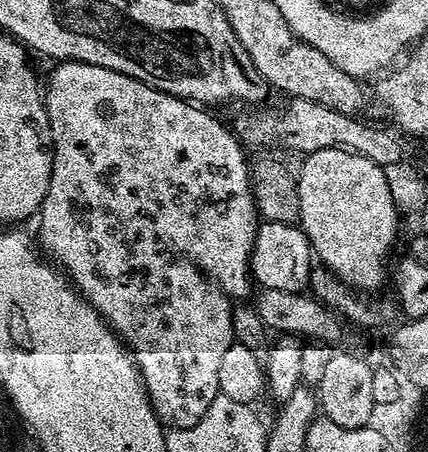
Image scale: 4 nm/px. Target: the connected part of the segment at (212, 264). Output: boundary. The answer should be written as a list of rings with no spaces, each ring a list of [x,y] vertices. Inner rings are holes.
[[[58,61],[54,66],[57,67],[50,72],[49,86],[47,82],[47,89],[43,94],[49,117],[49,134],[53,137],[53,171],[47,196],[35,218],[36,241],[40,249],[77,287],[78,294],[92,304],[94,310],[109,323],[113,333],[129,347],[133,359],[137,361],[137,371],[141,373],[141,378],[145,382],[149,402],[162,426],[170,430],[191,428],[193,424],[198,424],[217,394],[222,393],[219,363],[223,360],[223,352],[227,352],[227,348],[235,341],[232,332],[231,302],[225,299],[223,291],[216,290],[201,275],[201,270],[206,270],[233,300],[244,299],[244,294],[248,292],[249,286],[251,287],[249,257],[253,255],[259,215],[253,199],[251,166],[248,161],[245,163],[246,147],[226,123],[224,126],[215,115],[205,111],[208,109],[190,104],[184,98],[156,90],[148,82],[141,82],[138,78],[132,78],[123,72],[99,68],[86,62]]]

